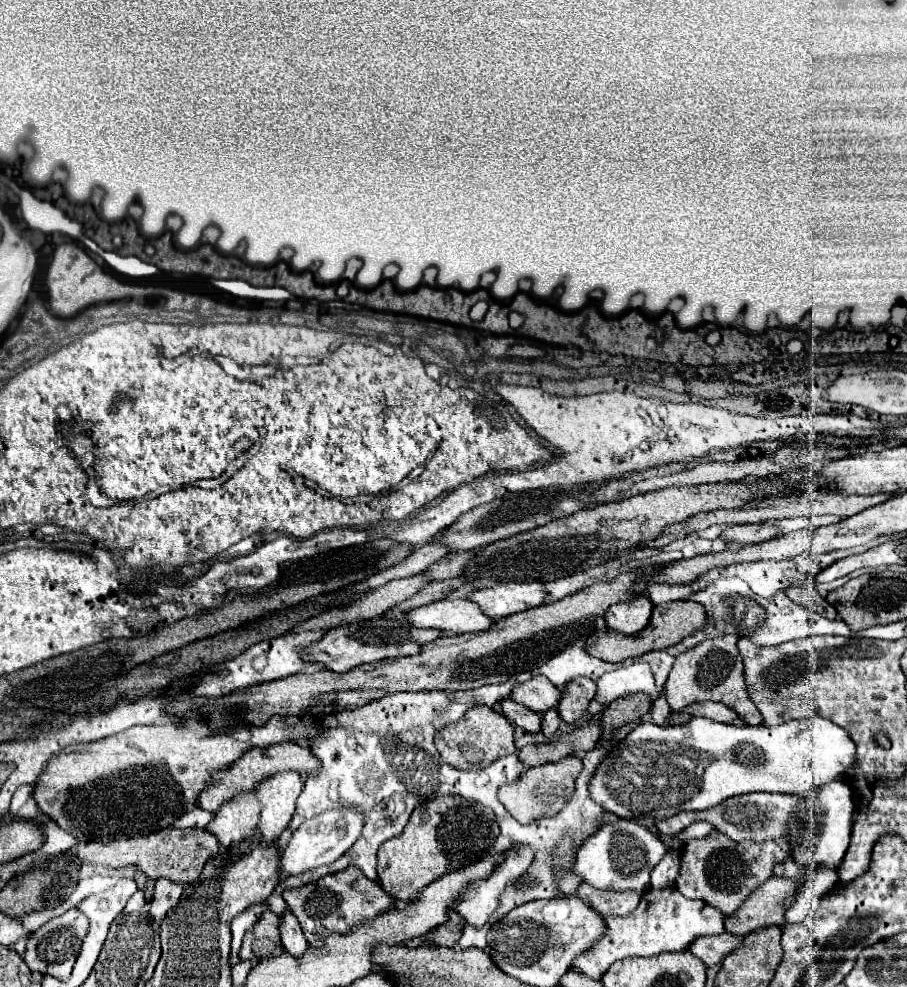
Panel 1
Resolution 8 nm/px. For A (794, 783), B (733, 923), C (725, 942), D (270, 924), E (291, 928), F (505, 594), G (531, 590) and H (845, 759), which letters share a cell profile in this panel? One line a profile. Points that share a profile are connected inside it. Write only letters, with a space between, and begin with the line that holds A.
A H
B
C
D
E
F G

